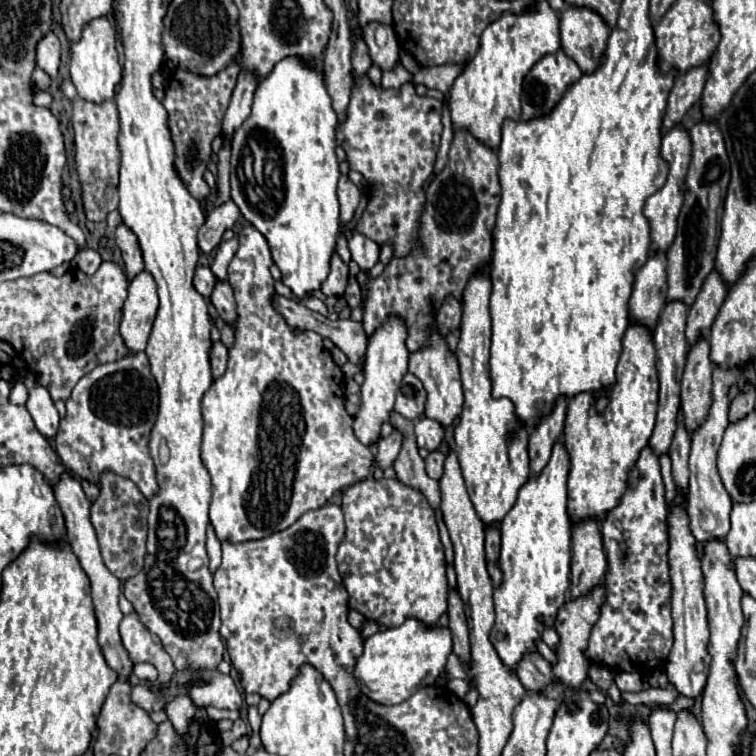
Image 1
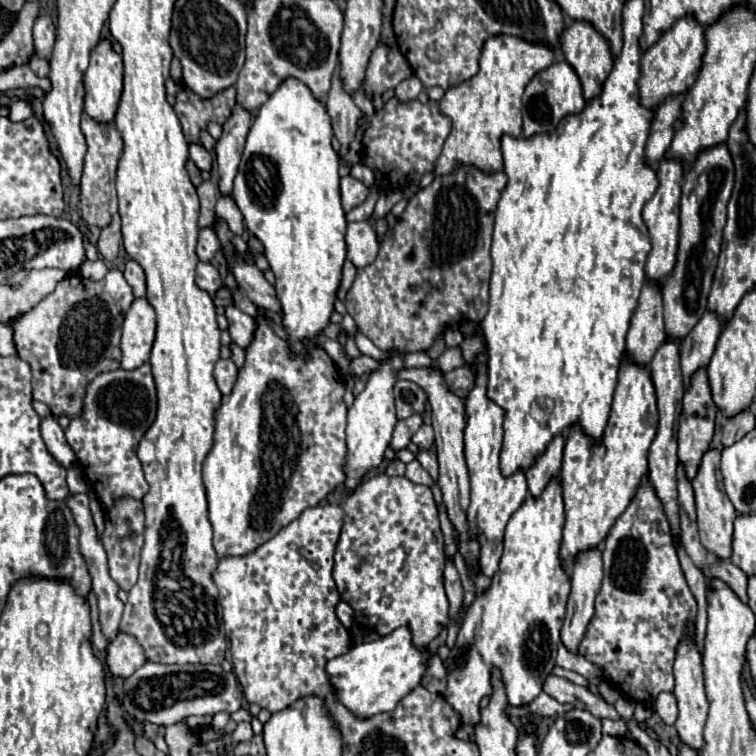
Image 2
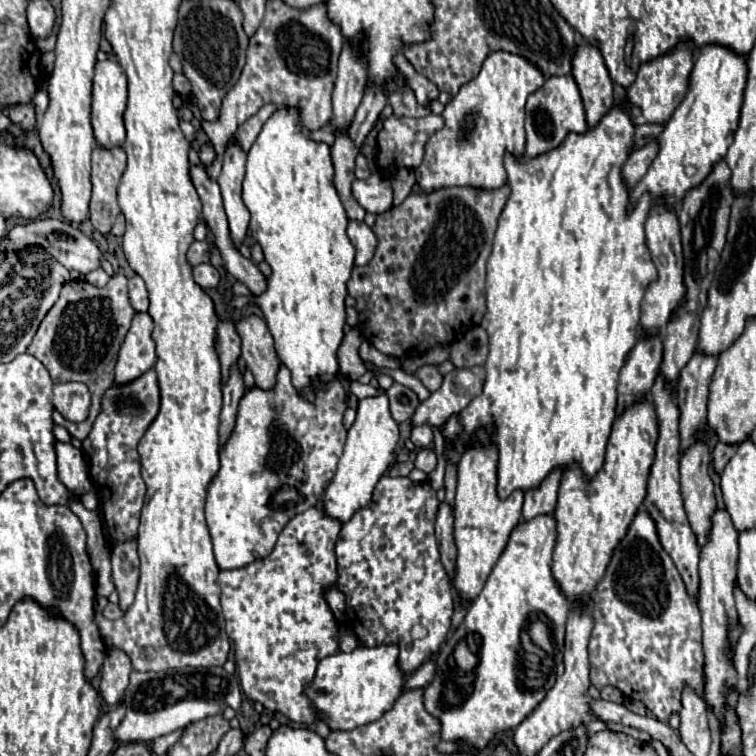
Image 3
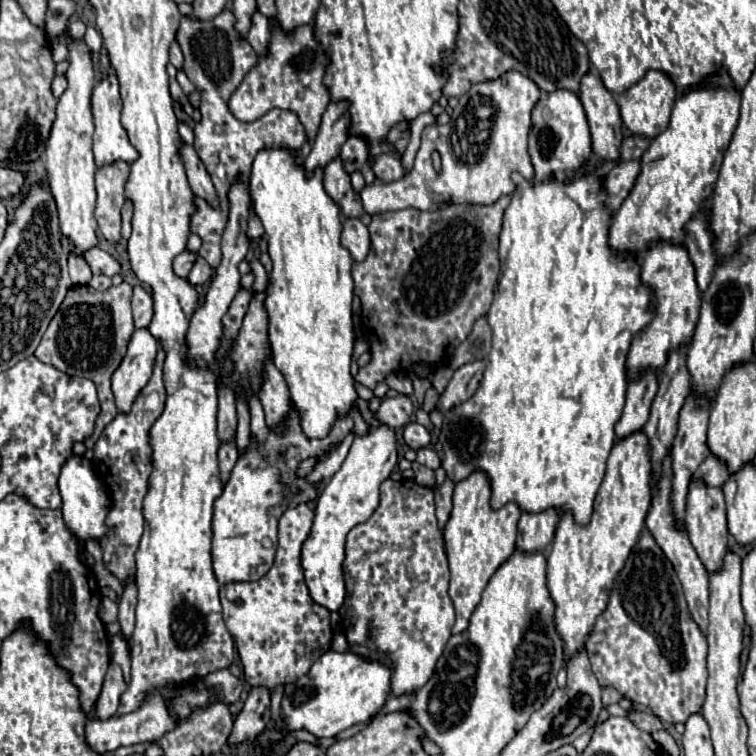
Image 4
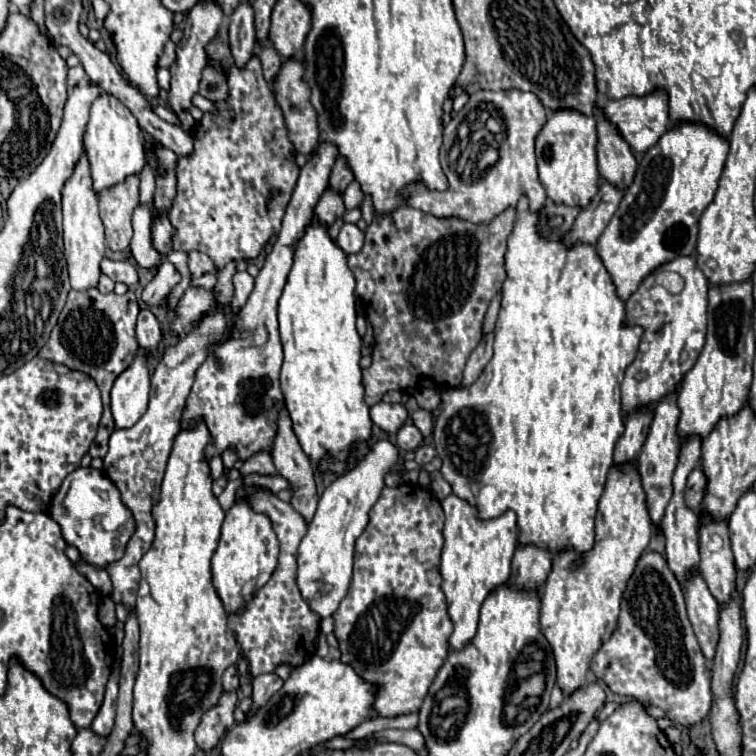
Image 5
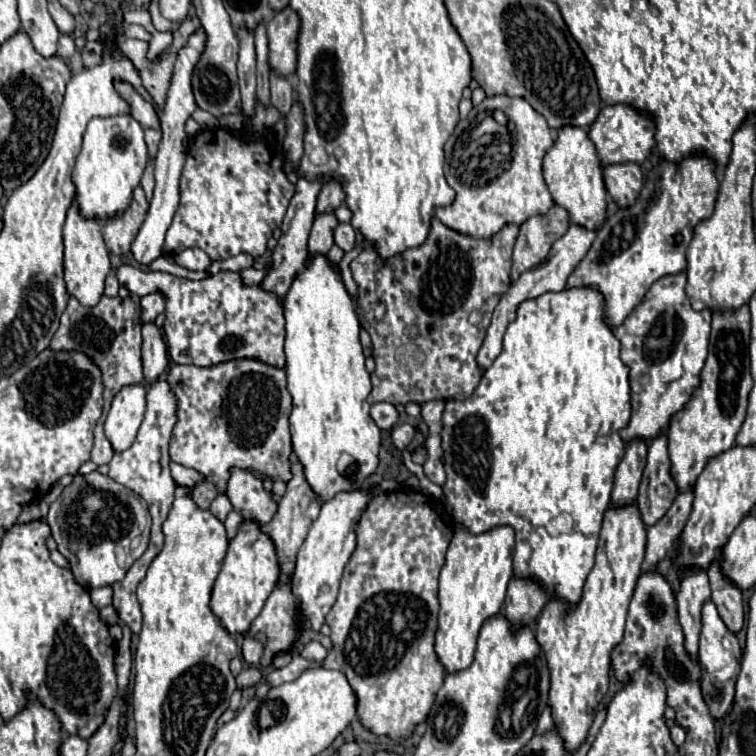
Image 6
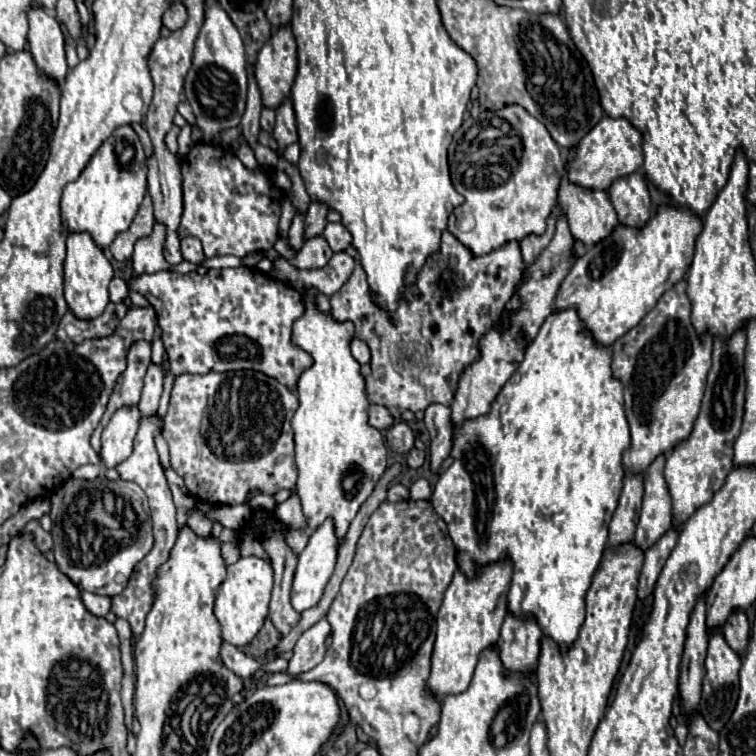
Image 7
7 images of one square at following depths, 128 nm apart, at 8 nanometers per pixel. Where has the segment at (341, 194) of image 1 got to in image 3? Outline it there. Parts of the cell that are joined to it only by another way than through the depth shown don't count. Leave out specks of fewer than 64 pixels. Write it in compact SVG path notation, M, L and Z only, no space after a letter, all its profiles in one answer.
M372 174L366 180L354 180L352 194L358 200L358 204L372 214L382 214L390 210L394 200L392 184L382 174Z

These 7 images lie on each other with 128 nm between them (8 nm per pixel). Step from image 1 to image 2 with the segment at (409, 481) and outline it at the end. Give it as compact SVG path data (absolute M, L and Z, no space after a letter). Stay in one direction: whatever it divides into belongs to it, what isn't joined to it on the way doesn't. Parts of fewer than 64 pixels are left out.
M416 460L406 466L406 478L412 480L414 484L426 484L426 486L432 486L434 484L434 480L430 478L430 474Z

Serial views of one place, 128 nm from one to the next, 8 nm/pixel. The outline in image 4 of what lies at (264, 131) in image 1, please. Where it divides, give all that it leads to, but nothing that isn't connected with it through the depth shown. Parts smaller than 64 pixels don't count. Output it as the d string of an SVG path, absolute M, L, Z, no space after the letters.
M262 150L254 164L252 164L252 176L250 176L250 194L252 194L252 204L254 204L254 212L260 216L264 230L266 230L266 240L268 240L268 254L274 262L274 270L270 274L270 284L268 284L268 296L266 296L266 310L270 314L270 342L272 342L272 356L274 356L274 364L276 368L282 372L288 390L290 390L290 398L294 408L298 410L300 416L300 426L306 434L306 438L310 440L322 440L328 436L328 432L332 430L332 424L338 420L338 416L346 416L352 410L356 410L356 400L358 400L358 392L354 386L354 378L350 372L350 364L352 364L352 350L354 350L354 330L352 330L352 296L354 296L354 282L350 276L350 268L352 268L352 256L346 248L342 248L340 244L340 232L342 232L342 222L340 222L340 208L332 202L330 196L326 196L324 188L322 188L322 170L316 170L316 174L312 178L306 178L304 172L292 162L292 156L288 150Z

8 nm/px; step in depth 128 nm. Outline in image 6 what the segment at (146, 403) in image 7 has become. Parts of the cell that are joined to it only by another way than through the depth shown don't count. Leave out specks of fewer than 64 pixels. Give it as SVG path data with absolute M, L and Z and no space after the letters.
M154 324L142 326L142 362L144 362L144 388L148 390L168 368L166 344Z

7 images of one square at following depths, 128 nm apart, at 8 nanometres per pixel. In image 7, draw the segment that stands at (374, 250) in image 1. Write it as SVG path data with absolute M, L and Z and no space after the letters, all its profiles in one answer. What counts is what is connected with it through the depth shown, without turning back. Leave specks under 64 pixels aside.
M328 224L324 228L322 236L324 236L324 240L330 244L330 248L334 252L344 252L352 244L352 236L342 224Z

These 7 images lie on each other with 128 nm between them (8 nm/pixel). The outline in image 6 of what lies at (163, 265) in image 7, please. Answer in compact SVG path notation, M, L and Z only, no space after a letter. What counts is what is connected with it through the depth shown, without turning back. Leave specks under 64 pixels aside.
M200 28L194 36L190 36L188 46L178 52L178 60L176 60L176 66L174 66L174 76L172 76L172 82L170 82L170 88L168 88L168 100L166 100L166 106L164 106L164 114L160 118L162 142L160 142L160 148L158 148L158 154L156 154L154 198L150 202L148 218L142 224L136 240L132 242L132 254L134 254L136 262L144 264L144 266L148 266L150 262L154 262L156 258L162 256L164 236L166 236L166 230L168 230L168 226L172 222L172 216L178 208L178 200L180 200L178 182L180 182L180 172L182 172L184 156L186 156L186 150L184 150L184 144L182 144L184 138L186 138L184 122L190 118L190 114L196 108L196 102L194 102L194 96L192 96L192 86L190 86L190 76L192 76L192 68L196 66L196 62L200 58L200 52L204 48L204 40L206 40L206 36L204 36L204 30Z

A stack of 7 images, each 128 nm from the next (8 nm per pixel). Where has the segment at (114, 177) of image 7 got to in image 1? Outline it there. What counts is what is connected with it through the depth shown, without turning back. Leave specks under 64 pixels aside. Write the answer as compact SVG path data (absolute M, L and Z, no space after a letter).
M96 18L84 28L82 40L72 44L72 60L70 60L70 76L82 100L102 104L104 100L114 98L114 88L120 84L122 66L118 62L116 52L116 32L108 18Z

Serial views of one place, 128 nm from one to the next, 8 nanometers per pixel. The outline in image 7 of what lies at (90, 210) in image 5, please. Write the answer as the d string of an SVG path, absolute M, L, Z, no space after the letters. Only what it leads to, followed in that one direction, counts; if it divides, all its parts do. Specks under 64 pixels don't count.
M86 232L68 234L66 246L68 246L68 250L66 250L66 260L64 260L64 298L76 318L94 320L110 304L108 284L114 276L114 270L112 270L110 262L106 260L104 252L90 238L90 234L86 234Z

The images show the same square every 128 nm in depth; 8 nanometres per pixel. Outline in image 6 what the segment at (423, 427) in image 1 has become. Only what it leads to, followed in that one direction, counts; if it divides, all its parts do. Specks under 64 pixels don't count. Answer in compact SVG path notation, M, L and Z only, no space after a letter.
M396 424L396 426L392 428L392 444L394 444L398 450L404 450L404 448L412 442L414 434L416 434L416 430L414 430L410 424Z

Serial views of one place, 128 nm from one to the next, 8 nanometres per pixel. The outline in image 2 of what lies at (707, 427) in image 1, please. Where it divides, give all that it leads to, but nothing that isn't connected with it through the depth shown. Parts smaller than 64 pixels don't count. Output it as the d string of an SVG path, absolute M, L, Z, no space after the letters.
M708 450L704 454L704 460L700 464L700 470L698 470L692 486L694 486L694 494L696 494L700 542L704 544L704 548L708 548L708 552L712 552L714 556L720 556L720 560L728 560L732 556L732 532L734 532L736 510L724 492L722 474L720 474L720 452L718 450Z

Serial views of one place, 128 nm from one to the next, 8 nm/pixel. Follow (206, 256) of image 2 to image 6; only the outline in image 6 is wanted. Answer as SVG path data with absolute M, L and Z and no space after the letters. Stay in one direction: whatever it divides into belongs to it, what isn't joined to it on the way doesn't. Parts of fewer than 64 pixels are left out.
M148 294L140 300L140 320L142 320L142 324L154 322L160 312L164 312L162 294Z

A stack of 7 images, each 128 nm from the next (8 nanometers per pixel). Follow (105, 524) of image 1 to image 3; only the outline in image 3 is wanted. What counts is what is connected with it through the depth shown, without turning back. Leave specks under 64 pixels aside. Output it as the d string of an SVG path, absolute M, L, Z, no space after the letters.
M136 542L118 544L112 550L112 578L120 596L120 610L126 612L132 606L138 584L138 554Z

